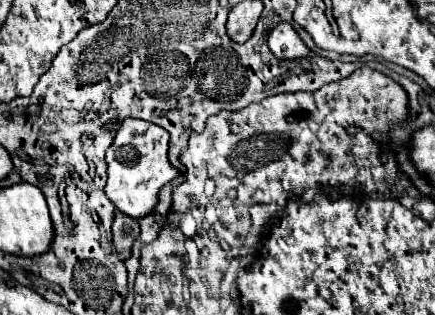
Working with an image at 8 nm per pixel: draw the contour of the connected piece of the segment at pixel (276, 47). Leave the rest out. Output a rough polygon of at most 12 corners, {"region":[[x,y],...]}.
{"region":[[290,23],[268,33],[268,47],[278,59],[304,59],[310,49]]}

